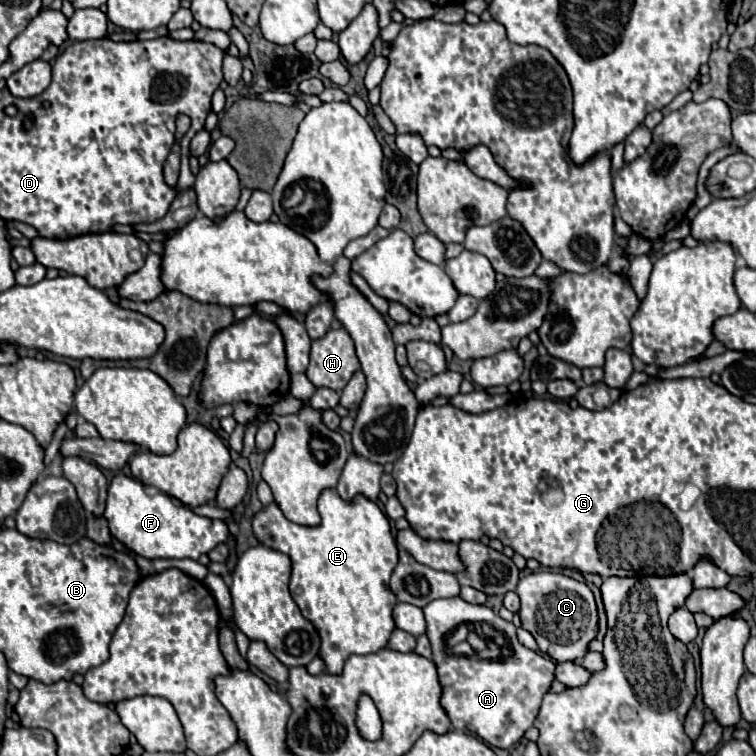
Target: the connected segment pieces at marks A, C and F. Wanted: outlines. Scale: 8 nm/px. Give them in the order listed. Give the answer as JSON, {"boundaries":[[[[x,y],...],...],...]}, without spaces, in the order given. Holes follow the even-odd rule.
{"boundaries":[[[[441,598],[429,602],[425,608],[427,620],[427,638],[431,642],[433,662],[437,666],[439,684],[441,684],[441,708],[451,720],[451,728],[463,730],[469,734],[477,734],[491,746],[511,748],[521,740],[523,732],[533,726],[533,720],[541,706],[541,696],[549,690],[553,682],[555,662],[543,658],[539,652],[533,652],[519,644],[513,622],[503,620],[491,608],[483,604],[469,604],[455,598]],[[463,622],[485,622],[497,632],[503,634],[503,646],[499,656],[495,658],[479,658],[479,656],[455,656],[447,652],[445,640],[447,636]]],[[[531,572],[519,580],[517,594],[521,598],[521,626],[533,634],[541,652],[547,652],[555,662],[575,662],[585,656],[587,644],[597,634],[597,606],[587,584],[561,572]]],[[[123,474],[115,476],[109,486],[109,498],[103,516],[109,520],[109,530],[119,542],[123,542],[137,556],[149,560],[153,558],[197,560],[201,554],[207,554],[217,544],[223,544],[229,538],[229,530],[223,520],[209,520],[205,516],[197,516],[187,506],[175,504],[163,492],[149,496],[139,480]]]]}

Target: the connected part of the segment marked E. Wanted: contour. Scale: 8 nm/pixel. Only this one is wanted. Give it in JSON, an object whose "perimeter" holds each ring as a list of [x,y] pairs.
{"perimeter":[[[325,488],[319,496],[319,514],[319,526],[301,526],[287,520],[277,502],[271,502],[253,516],[251,526],[259,544],[269,544],[269,548],[279,550],[291,558],[291,596],[301,608],[303,616],[315,624],[321,636],[321,658],[327,664],[325,672],[337,674],[341,672],[347,656],[371,654],[387,646],[387,640],[395,628],[391,612],[397,598],[389,588],[389,576],[397,566],[397,544],[391,534],[387,516],[379,510],[379,506],[373,500],[365,498],[363,494],[357,494],[353,500],[345,502],[333,488]]]}

